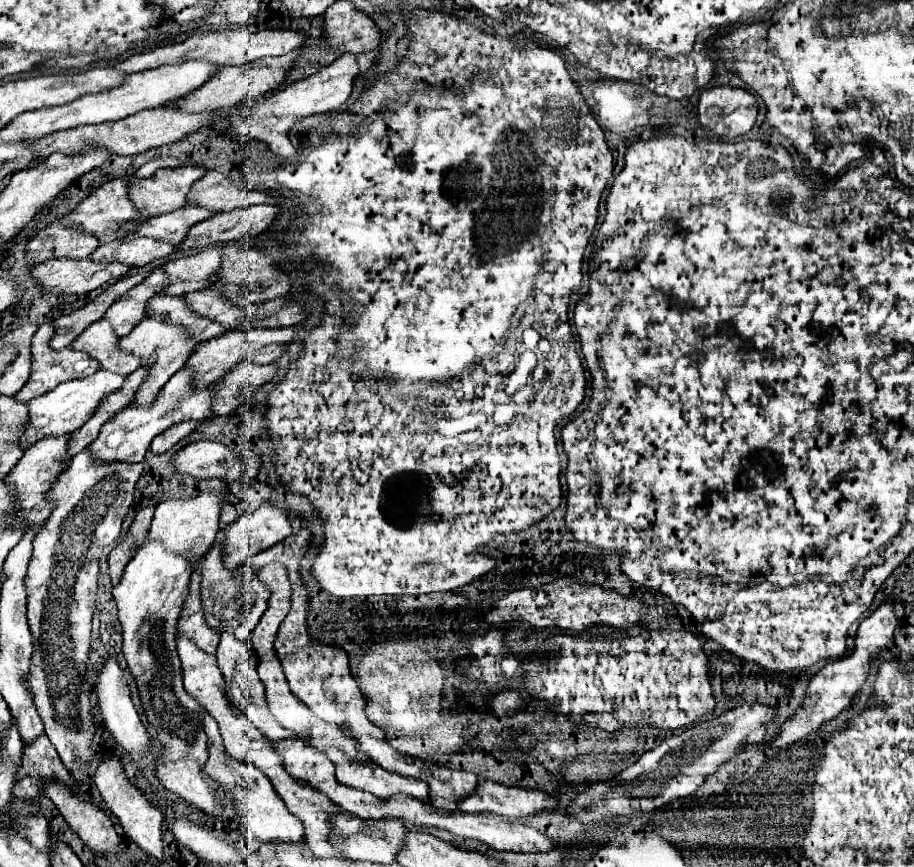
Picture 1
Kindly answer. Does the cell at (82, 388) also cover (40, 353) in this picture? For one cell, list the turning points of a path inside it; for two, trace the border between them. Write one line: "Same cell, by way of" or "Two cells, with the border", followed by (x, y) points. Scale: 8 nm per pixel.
Two cells, with the border (28, 402), (35, 397), (39, 397), (39, 395), (47, 394), (55, 389), (55, 387), (61, 385), (61, 383), (91, 376), (100, 368)

